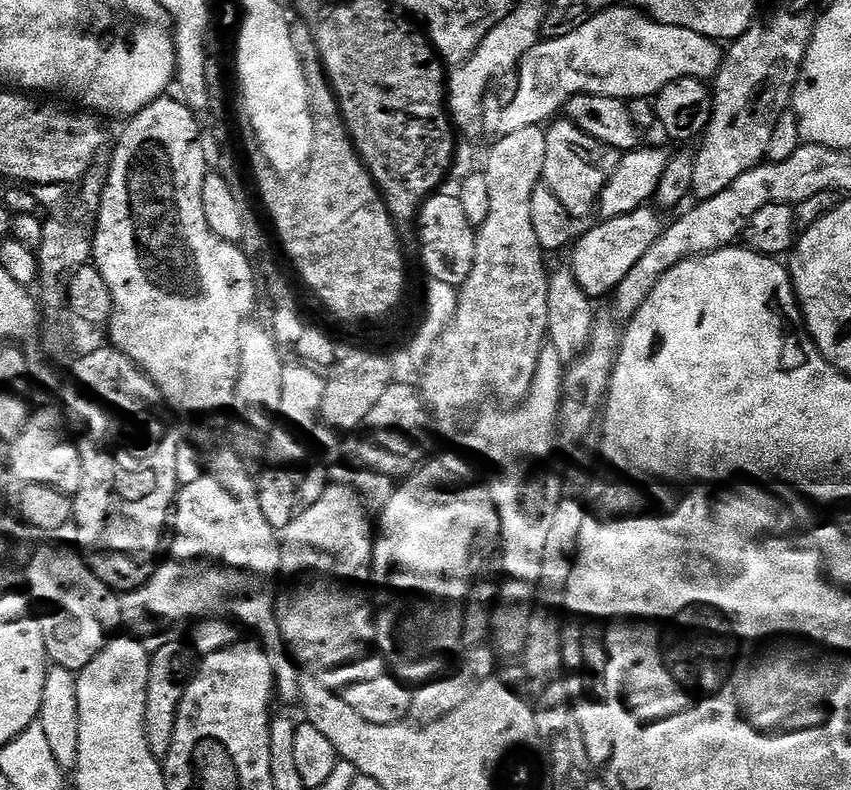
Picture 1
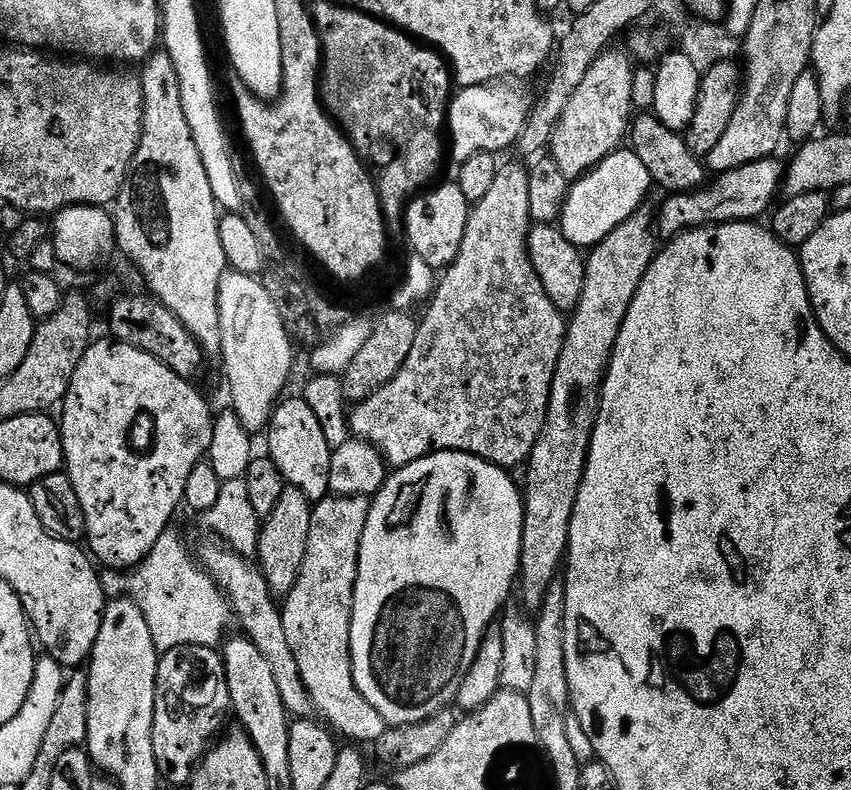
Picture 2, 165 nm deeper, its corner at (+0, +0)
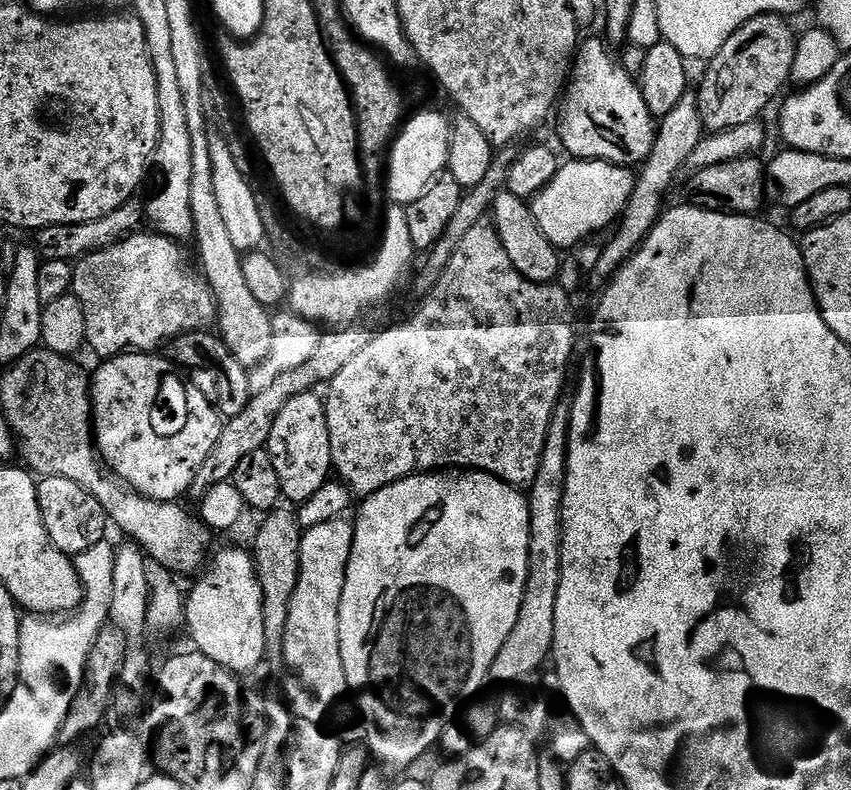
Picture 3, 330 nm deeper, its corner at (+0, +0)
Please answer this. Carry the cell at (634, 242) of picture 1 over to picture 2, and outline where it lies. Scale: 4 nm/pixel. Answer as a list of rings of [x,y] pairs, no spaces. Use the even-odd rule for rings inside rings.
[[[769,158],[766,160],[759,160],[758,162],[750,162],[746,166],[738,166],[738,170],[730,170],[729,172],[719,173],[718,178],[713,179],[713,180],[716,180],[713,182],[713,184],[712,184],[712,181],[705,183],[704,187],[697,190],[697,191],[677,192],[675,194],[669,195],[667,197],[668,201],[666,201],[665,204],[662,205],[660,208],[660,216],[659,216],[659,212],[658,212],[658,232],[659,232],[659,235],[664,238],[671,238],[674,236],[679,236],[681,232],[689,232],[690,229],[692,229],[692,228],[706,228],[706,227],[709,227],[714,224],[735,224],[737,222],[759,221],[761,219],[759,216],[762,215],[763,212],[766,211],[768,207],[770,207],[769,209],[771,209],[773,207],[773,205],[775,205],[777,203],[776,195],[779,197],[782,192],[782,185],[783,185],[784,178],[786,175],[786,168],[783,163],[779,164],[778,161],[779,161],[779,159]]]

